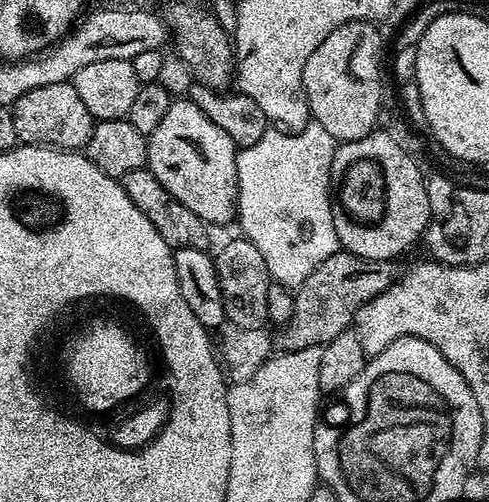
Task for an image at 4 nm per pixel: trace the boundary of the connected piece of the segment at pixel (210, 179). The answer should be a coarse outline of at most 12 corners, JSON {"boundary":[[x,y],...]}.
{"boundary":[[173,100],[146,168],[198,219],[237,216],[238,146]]}

